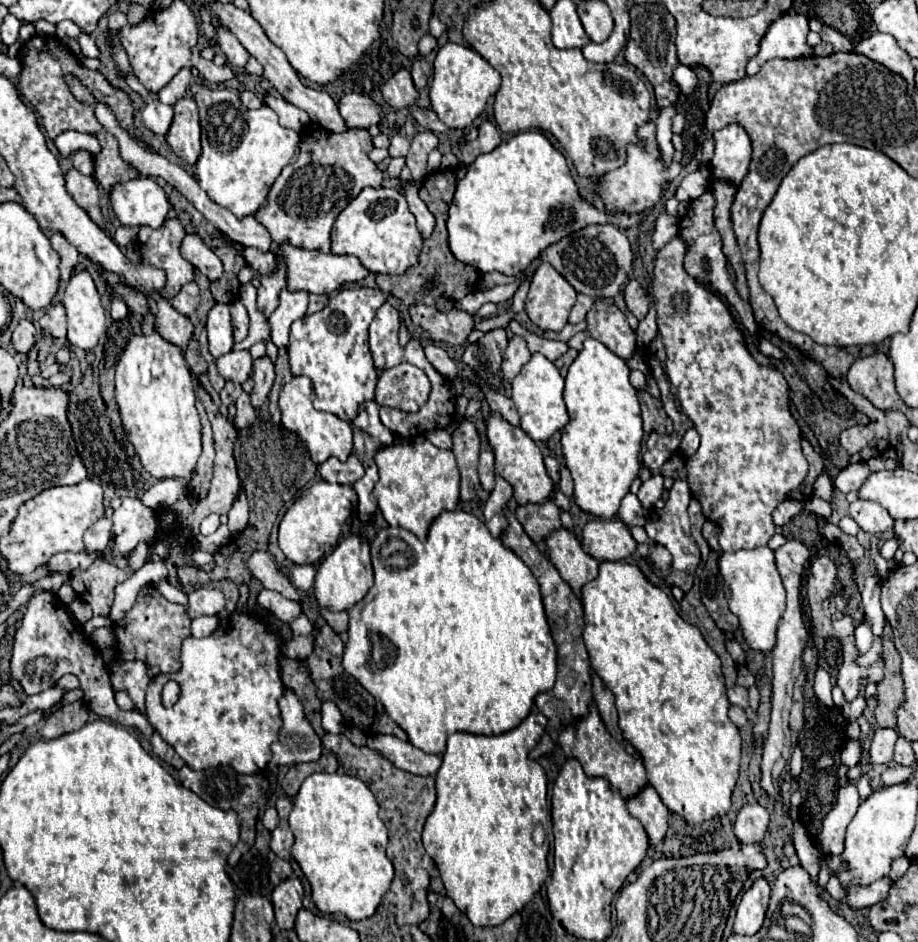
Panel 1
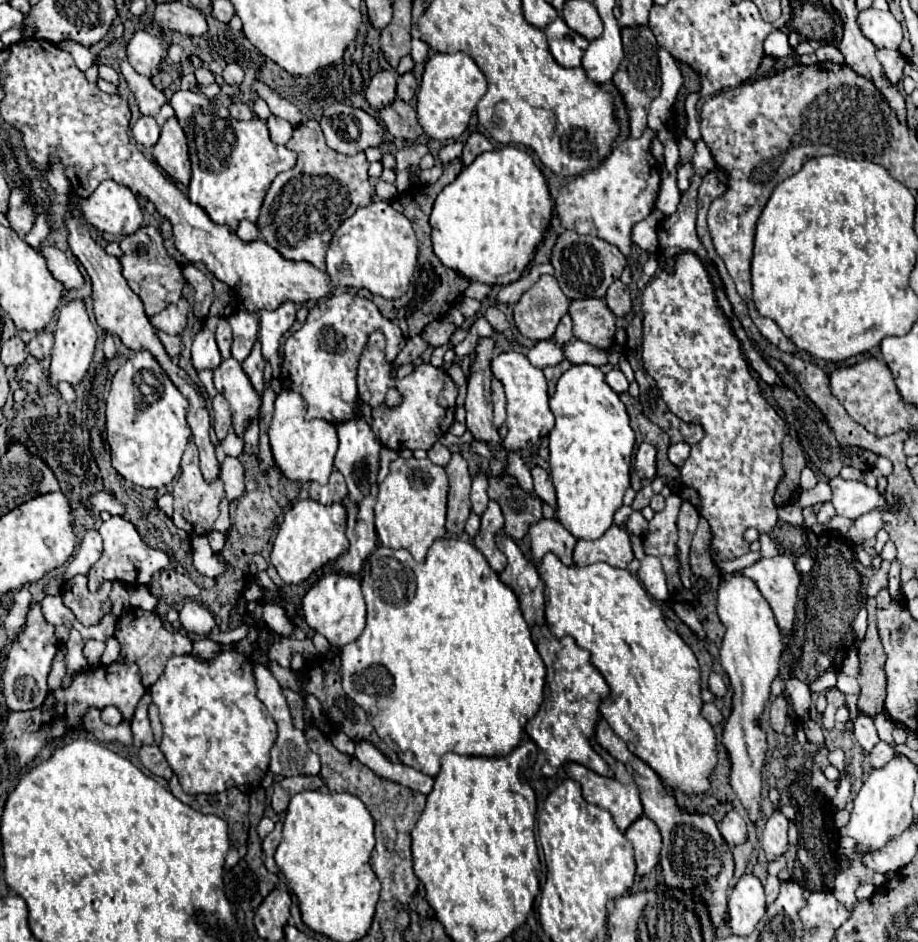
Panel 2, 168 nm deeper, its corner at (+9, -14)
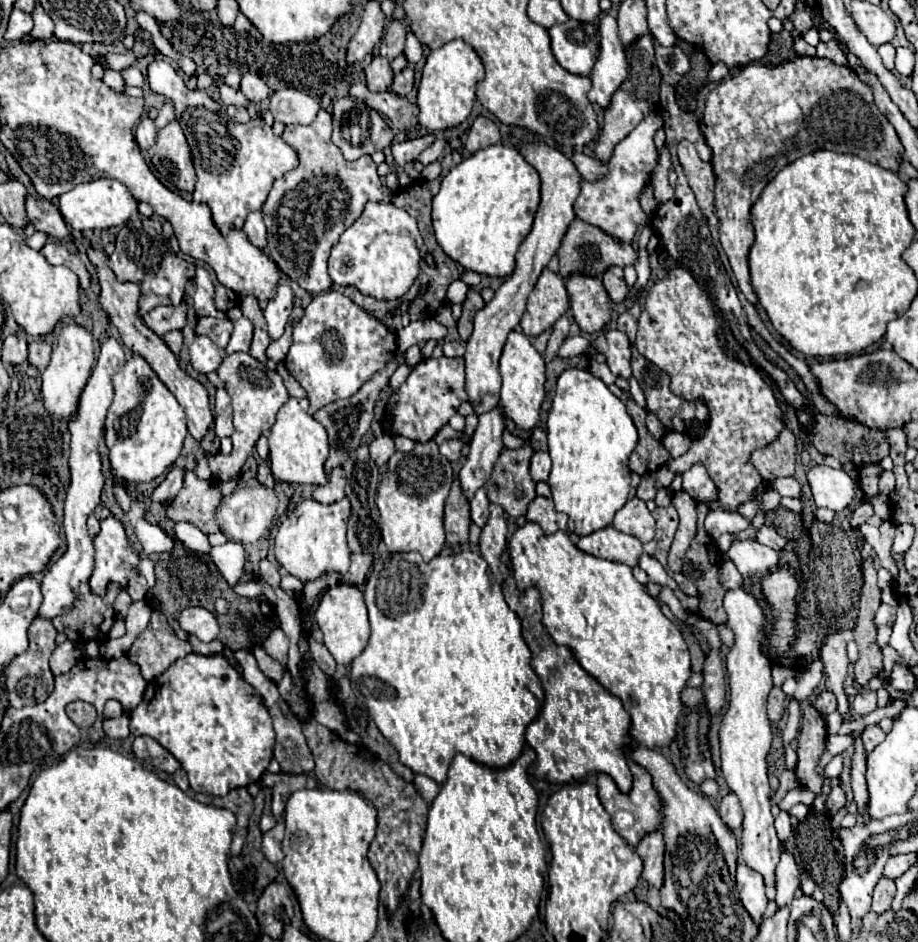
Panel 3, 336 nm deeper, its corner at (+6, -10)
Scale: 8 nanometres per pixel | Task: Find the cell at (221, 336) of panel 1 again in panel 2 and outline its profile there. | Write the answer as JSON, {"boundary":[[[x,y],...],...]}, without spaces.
{"boundary":[[[207,317],[204,320],[204,328],[196,334],[192,344],[192,364],[200,370],[214,370],[222,362],[220,350],[214,340],[214,326],[218,324],[218,317]]]}

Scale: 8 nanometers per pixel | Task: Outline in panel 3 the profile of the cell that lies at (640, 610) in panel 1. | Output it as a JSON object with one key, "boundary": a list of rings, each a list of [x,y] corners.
{"boundary":[[[527,522],[509,540],[509,552],[513,560],[515,578],[521,590],[539,586],[543,602],[543,624],[557,644],[569,646],[579,664],[597,678],[611,694],[619,696],[623,708],[631,716],[631,738],[645,748],[667,748],[677,740],[679,720],[685,714],[681,692],[687,688],[691,676],[691,654],[679,628],[667,620],[653,596],[639,584],[631,568],[621,562],[595,558],[581,552],[565,532],[543,536],[543,530],[535,522]]]}

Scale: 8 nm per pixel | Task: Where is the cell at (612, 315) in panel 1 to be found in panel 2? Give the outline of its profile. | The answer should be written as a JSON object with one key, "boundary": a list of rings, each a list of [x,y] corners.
{"boundary":[[[600,298],[572,300],[568,314],[574,322],[574,336],[596,348],[612,348],[616,334],[616,316]]]}

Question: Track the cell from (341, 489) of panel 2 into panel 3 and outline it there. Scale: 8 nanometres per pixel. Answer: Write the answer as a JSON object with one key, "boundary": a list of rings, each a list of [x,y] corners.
{"boundary":[[[335,468],[329,474],[329,490],[333,496],[333,502],[319,504],[317,500],[303,500],[299,502],[289,514],[287,518],[281,522],[279,532],[275,536],[275,558],[277,562],[295,578],[299,578],[301,582],[309,582],[319,578],[323,572],[327,570],[335,570],[345,574],[349,570],[349,546],[347,546],[347,538],[345,538],[345,530],[347,530],[347,518],[351,514],[351,505],[347,498],[343,498],[343,486],[345,486],[345,474],[343,468]]]}

